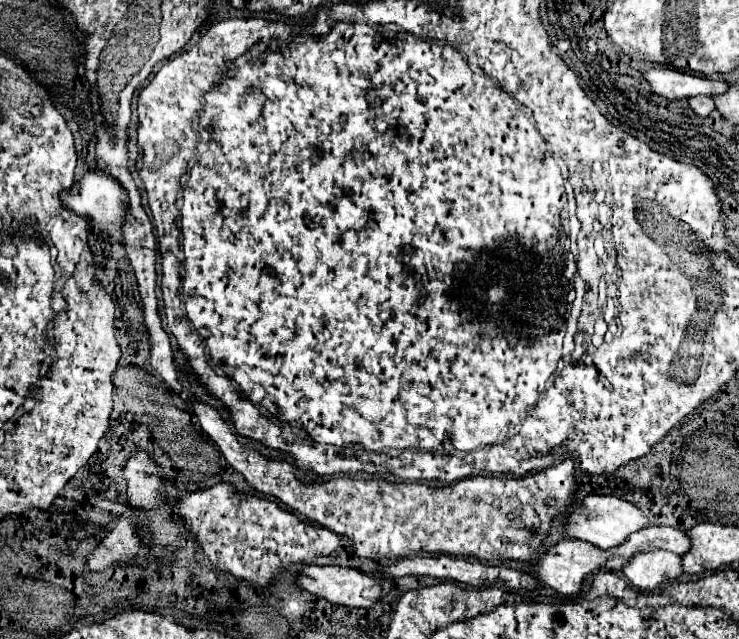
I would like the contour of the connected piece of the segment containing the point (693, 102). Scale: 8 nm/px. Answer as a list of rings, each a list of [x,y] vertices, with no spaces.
[[[691,97],[689,99],[689,105],[699,115],[709,115],[711,111],[715,111],[715,103],[713,103],[711,97]]]

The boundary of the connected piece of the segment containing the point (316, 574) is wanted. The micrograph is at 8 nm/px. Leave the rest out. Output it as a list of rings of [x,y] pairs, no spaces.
[[[305,565],[301,569],[299,587],[329,599],[337,605],[347,607],[373,607],[375,601],[363,599],[361,591],[373,587],[379,581],[379,577],[371,573],[363,573],[353,567],[317,567],[317,565]]]

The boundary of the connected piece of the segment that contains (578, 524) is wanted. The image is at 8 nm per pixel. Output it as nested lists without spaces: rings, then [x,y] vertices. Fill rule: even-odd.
[[[591,495],[591,497],[585,499],[583,507],[577,509],[569,517],[569,521],[565,525],[565,533],[569,537],[589,541],[589,543],[593,543],[601,549],[611,549],[611,547],[625,543],[625,539],[631,533],[635,533],[635,531],[639,531],[641,527],[647,527],[647,525],[649,525],[649,517],[639,507],[635,507],[633,503],[617,499],[613,495]]]

